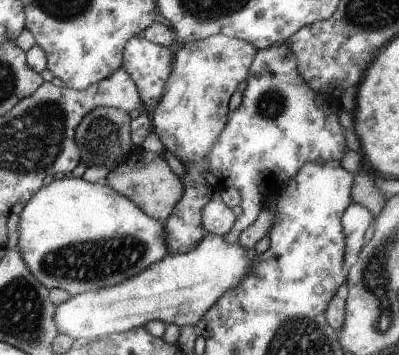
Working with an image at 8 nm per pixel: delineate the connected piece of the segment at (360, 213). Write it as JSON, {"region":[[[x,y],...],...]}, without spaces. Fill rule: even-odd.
{"region":[[[352,202],[343,212],[342,222],[346,234],[346,251],[360,251],[365,243],[365,233],[374,223],[375,216],[361,204]]]}

